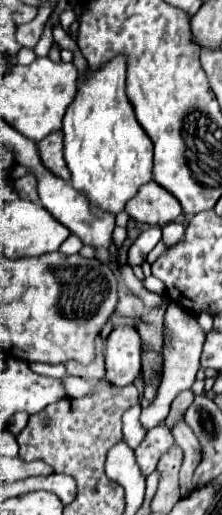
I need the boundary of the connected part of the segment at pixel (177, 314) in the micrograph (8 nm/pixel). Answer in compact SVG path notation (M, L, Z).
M170 304L164 316L164 380L160 386L158 396L154 398L154 402L148 408L142 408L140 414L140 426L142 428L152 428L154 424L158 424L158 420L164 420L170 412L170 404L172 400L186 388L190 388L196 380L196 372L200 370L200 352L202 352L202 344L204 344L204 332L196 320L196 316L192 316L190 312L186 312L186 308Z

